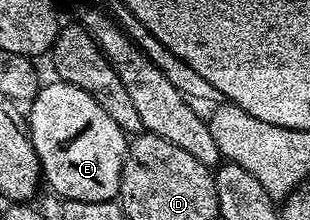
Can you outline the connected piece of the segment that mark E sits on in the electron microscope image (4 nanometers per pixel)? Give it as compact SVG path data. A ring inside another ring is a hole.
M52 82L46 86L38 87L27 108L27 127L29 137L37 151L41 163L41 174L46 185L50 184L52 191L65 200L78 200L79 202L103 202L114 199L121 191L121 171L125 165L127 151L127 134L87 94L87 90L79 90L79 86L71 86L64 82Z

